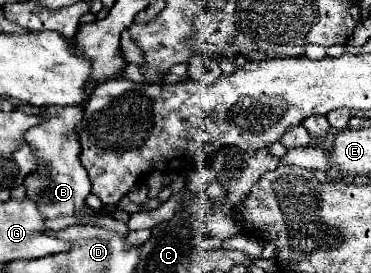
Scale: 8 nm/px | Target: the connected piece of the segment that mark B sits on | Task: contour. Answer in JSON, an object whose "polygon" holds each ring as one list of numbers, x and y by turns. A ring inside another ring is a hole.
{"polygon":[[49,106,45,108,43,122,25,132,25,140,35,150,39,162,37,170,25,178,27,198,35,198,39,212,43,218,53,218,53,214,63,216,99,216,99,210,93,210,85,204,85,198,91,194,91,180,87,178,87,170,81,166,79,154,81,146,77,140,75,126,83,116,81,106]]}

